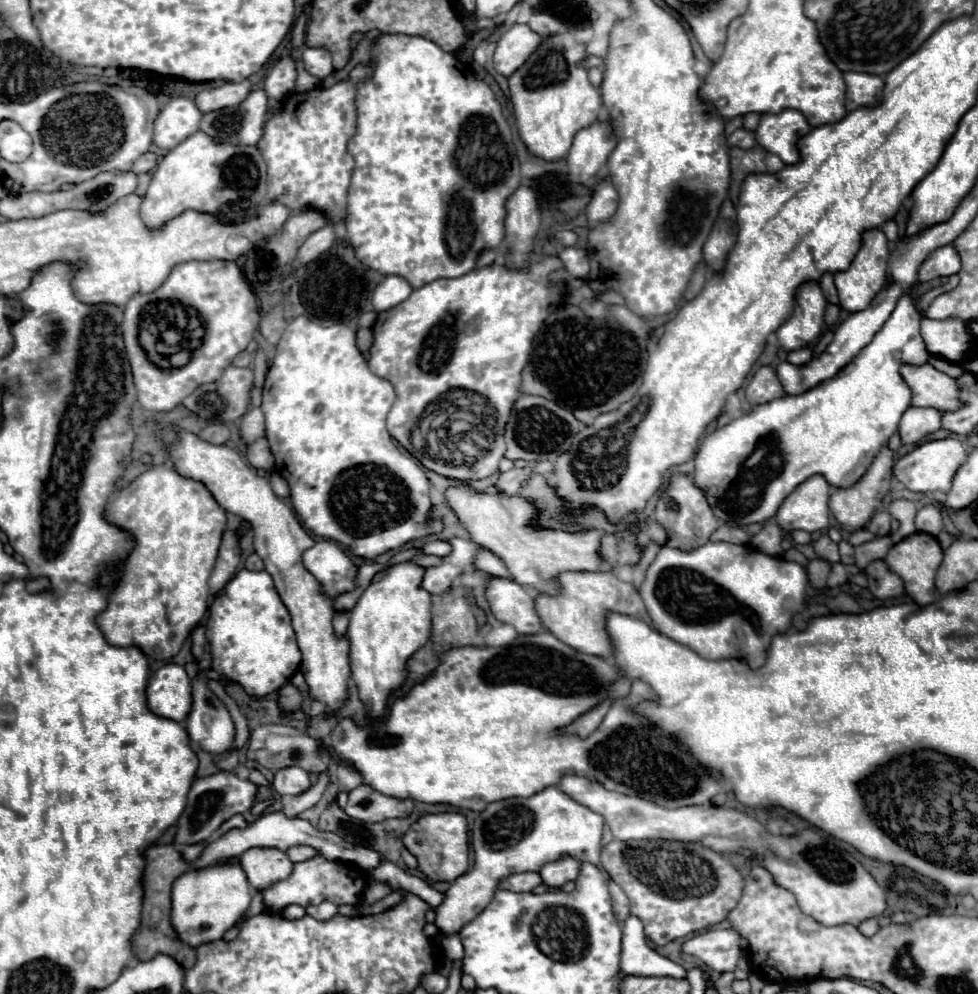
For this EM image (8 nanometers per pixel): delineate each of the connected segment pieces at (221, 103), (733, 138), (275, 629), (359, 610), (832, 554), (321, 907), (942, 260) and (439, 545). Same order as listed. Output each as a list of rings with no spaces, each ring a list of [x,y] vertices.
[[[250,80],[226,82],[224,86],[202,90],[196,96],[196,106],[200,112],[214,112],[228,106],[238,106],[250,92]]]
[[[740,128],[740,130],[736,130],[734,134],[728,136],[728,144],[730,144],[730,146],[738,146],[738,148],[748,150],[748,148],[752,148],[752,146],[756,144],[756,140],[754,140],[754,134],[752,134],[752,132]]]
[[[240,570],[228,582],[226,594],[214,598],[206,640],[212,668],[230,680],[236,680],[252,696],[264,696],[282,688],[300,668],[302,654],[296,644],[290,614],[272,584],[272,576],[264,570]]]
[[[414,562],[394,564],[382,580],[372,582],[362,592],[356,606],[348,612],[350,624],[346,638],[350,642],[350,668],[360,700],[374,716],[382,716],[388,694],[404,682],[406,660],[428,642],[432,596],[420,586],[424,574],[426,568]]]
[[[822,534],[816,542],[814,542],[814,548],[816,548],[816,554],[824,560],[828,560],[830,564],[836,564],[840,562],[840,552],[838,552],[838,544],[834,544],[830,540],[828,534]]]
[[[322,902],[322,904],[318,904],[318,906],[308,906],[308,908],[306,908],[306,914],[312,916],[312,918],[316,918],[316,920],[328,920],[328,918],[332,918],[336,912],[338,912],[338,910],[336,910],[336,906],[334,906],[332,902]]]
[[[948,244],[948,246],[940,246],[940,250],[934,250],[932,254],[928,254],[928,258],[922,262],[922,266],[918,270],[918,282],[926,284],[936,278],[952,276],[958,272],[960,272],[960,258],[958,258],[954,246]]]
[[[434,540],[434,542],[426,542],[422,546],[422,552],[424,554],[436,554],[436,556],[448,556],[452,552],[452,546],[446,540]]]

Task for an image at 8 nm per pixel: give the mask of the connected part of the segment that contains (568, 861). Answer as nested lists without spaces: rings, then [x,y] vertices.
[[[564,856],[556,862],[544,864],[540,874],[542,874],[544,884],[562,886],[568,880],[576,880],[580,874],[580,868],[582,868],[582,862],[576,862],[576,858],[572,858],[572,856]]]

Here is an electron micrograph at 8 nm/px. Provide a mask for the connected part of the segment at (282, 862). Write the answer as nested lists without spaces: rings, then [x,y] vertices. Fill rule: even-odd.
[[[250,848],[240,856],[240,864],[248,882],[258,890],[268,890],[272,884],[292,874],[292,862],[286,852],[276,848]]]

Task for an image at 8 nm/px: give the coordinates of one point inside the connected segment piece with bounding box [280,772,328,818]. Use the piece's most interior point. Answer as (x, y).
(293, 805)

